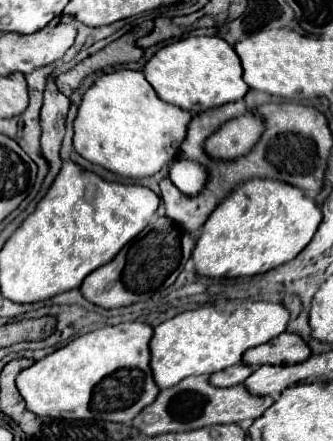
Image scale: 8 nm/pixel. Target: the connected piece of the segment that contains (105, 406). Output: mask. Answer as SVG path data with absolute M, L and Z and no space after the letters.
M120 323L86 333L46 355L16 377L26 409L51 419L130 423L158 395L150 369L152 335L154 329L146 323Z

